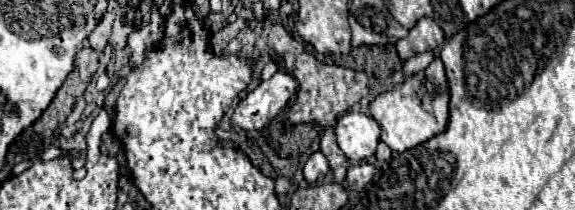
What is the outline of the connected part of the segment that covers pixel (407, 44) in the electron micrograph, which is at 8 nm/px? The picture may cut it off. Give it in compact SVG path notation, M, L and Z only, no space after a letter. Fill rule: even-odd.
M421 18L415 28L409 30L407 38L401 38L395 48L401 60L409 60L415 54L437 50L445 42L443 30L431 20L431 18Z

